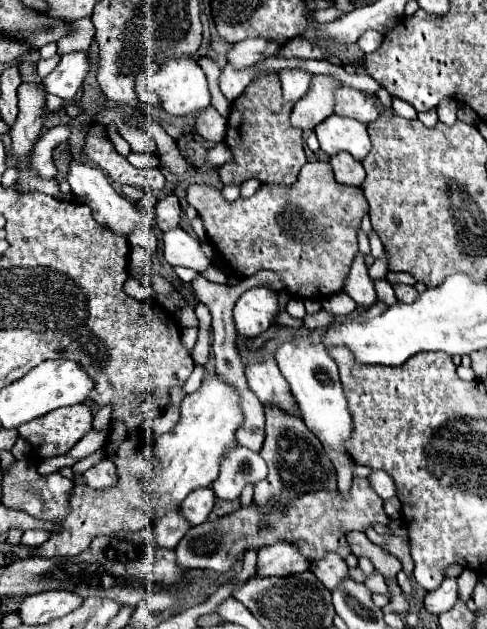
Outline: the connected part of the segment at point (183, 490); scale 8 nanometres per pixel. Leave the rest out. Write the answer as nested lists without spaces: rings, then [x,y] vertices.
[[[210,375],[208,379],[204,379],[198,391],[184,397],[180,413],[182,419],[178,421],[178,425],[158,437],[154,443],[154,453],[160,457],[162,467],[160,471],[154,471],[154,477],[148,483],[144,483],[144,489],[154,505],[154,515],[150,517],[150,521],[162,517],[168,505],[184,501],[186,495],[194,489],[210,485],[218,477],[224,453],[238,447],[236,431],[238,427],[242,427],[244,411],[240,407],[238,389],[224,383],[222,377]]]

